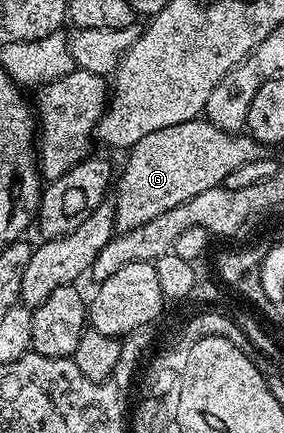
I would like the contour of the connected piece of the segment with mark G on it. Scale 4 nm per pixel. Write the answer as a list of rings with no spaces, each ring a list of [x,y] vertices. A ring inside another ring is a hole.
[[[196,119],[177,123],[173,127],[161,127],[161,131],[153,131],[145,135],[126,154],[127,162],[123,165],[123,174],[118,174],[117,184],[113,189],[113,204],[115,206],[115,227],[118,232],[127,233],[133,227],[141,227],[141,223],[149,223],[149,219],[157,219],[157,215],[165,215],[177,203],[185,203],[193,199],[193,195],[201,195],[201,191],[209,191],[213,187],[226,182],[229,171],[237,171],[247,161],[256,161],[264,156],[264,146],[260,145],[250,135],[242,132],[226,133],[206,119]]]

